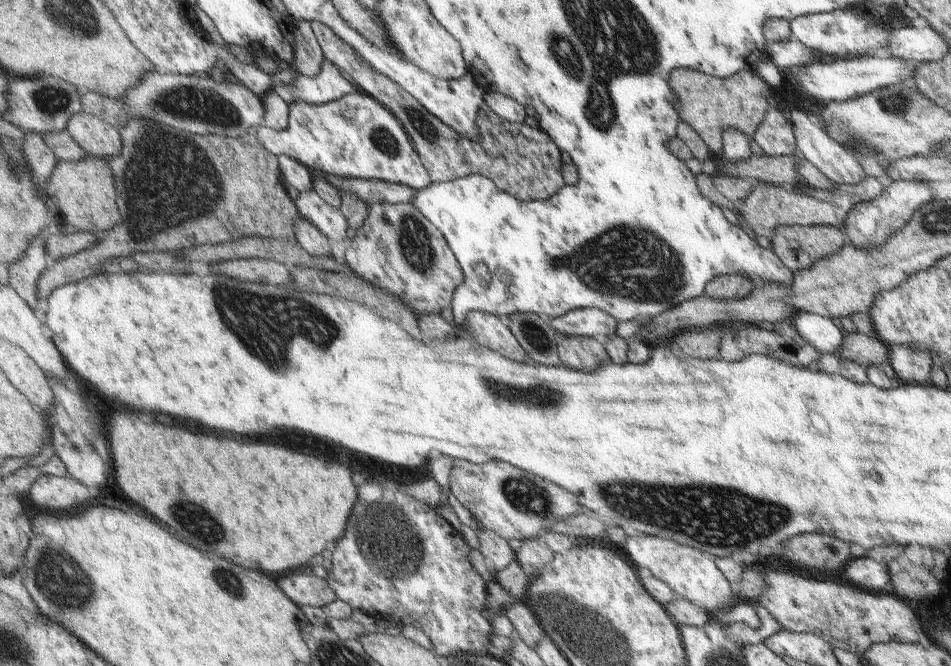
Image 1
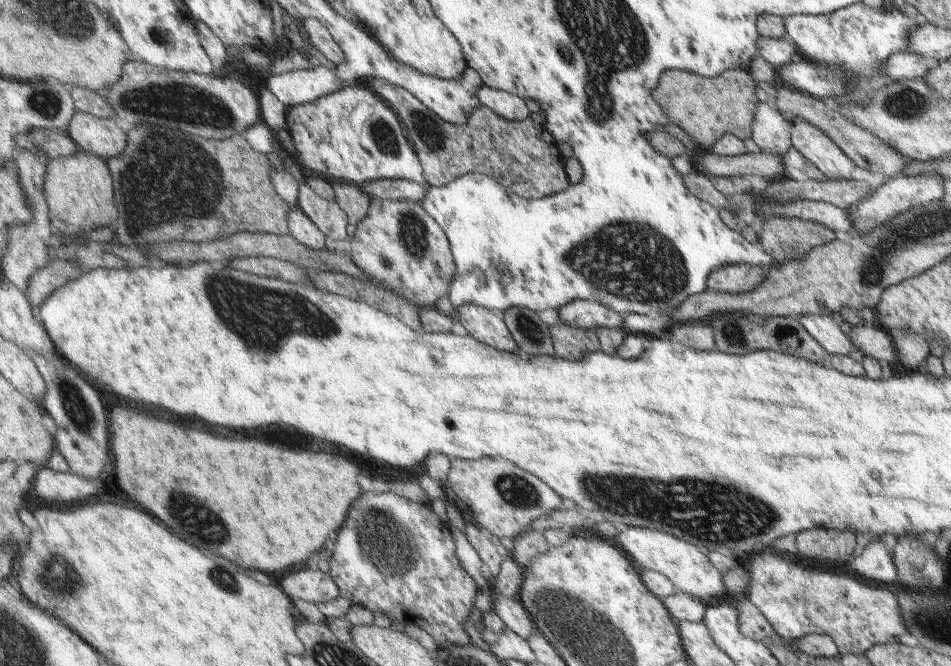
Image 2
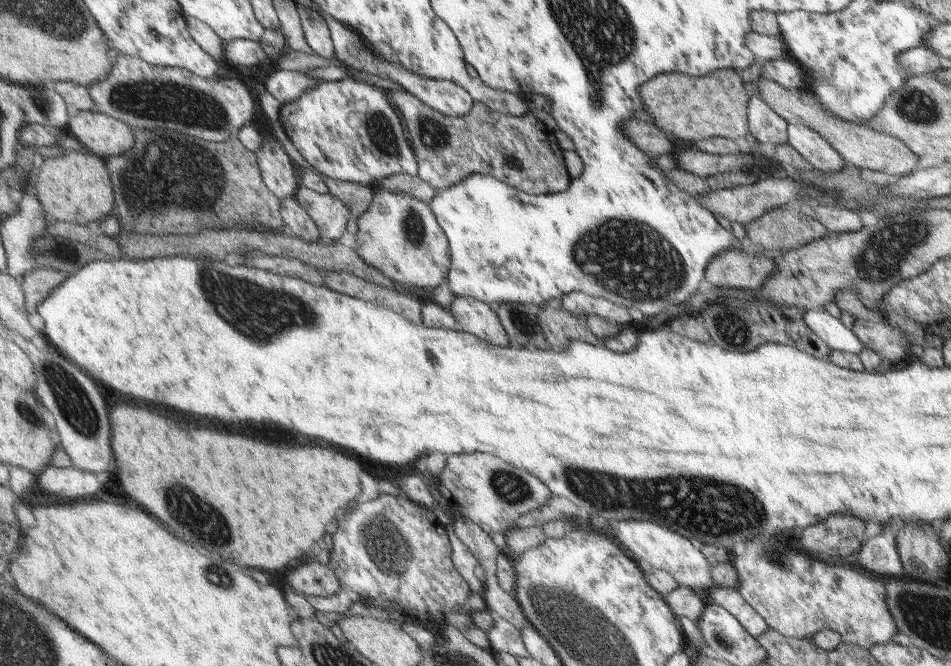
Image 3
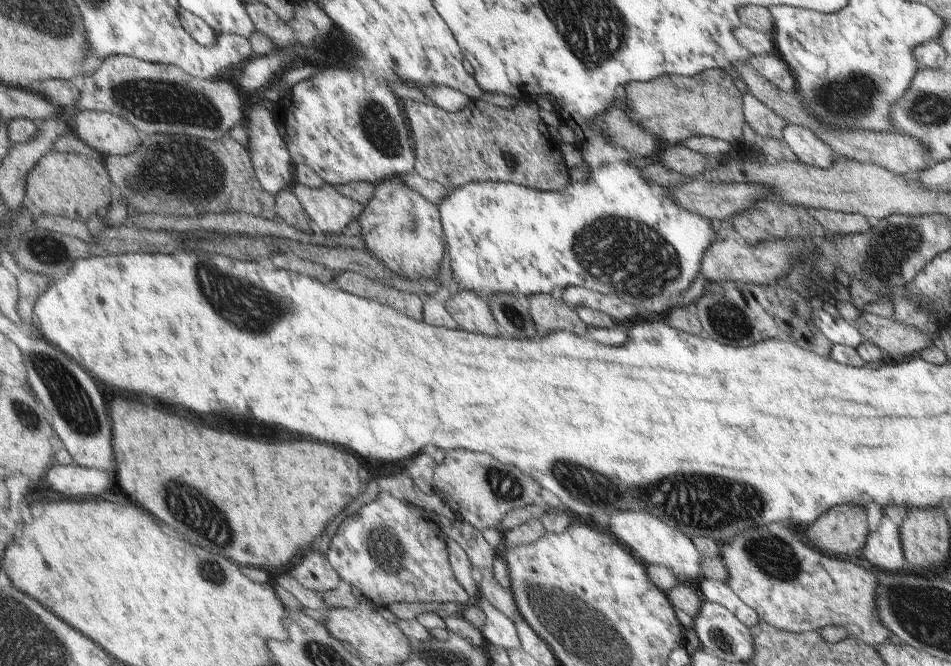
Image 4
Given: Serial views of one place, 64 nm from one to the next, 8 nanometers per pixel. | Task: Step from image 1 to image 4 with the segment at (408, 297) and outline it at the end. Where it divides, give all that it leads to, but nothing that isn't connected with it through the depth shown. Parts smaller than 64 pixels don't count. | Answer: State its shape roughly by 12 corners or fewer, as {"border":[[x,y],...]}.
{"border":[[399,176],[359,218],[367,252],[409,278],[435,274],[433,200]]}

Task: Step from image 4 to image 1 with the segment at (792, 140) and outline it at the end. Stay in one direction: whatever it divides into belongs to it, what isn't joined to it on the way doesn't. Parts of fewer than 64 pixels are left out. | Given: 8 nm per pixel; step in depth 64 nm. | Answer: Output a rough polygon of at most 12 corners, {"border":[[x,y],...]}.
{"border":[[791,108],[797,154],[833,184],[863,180],[857,160],[811,114]]}

